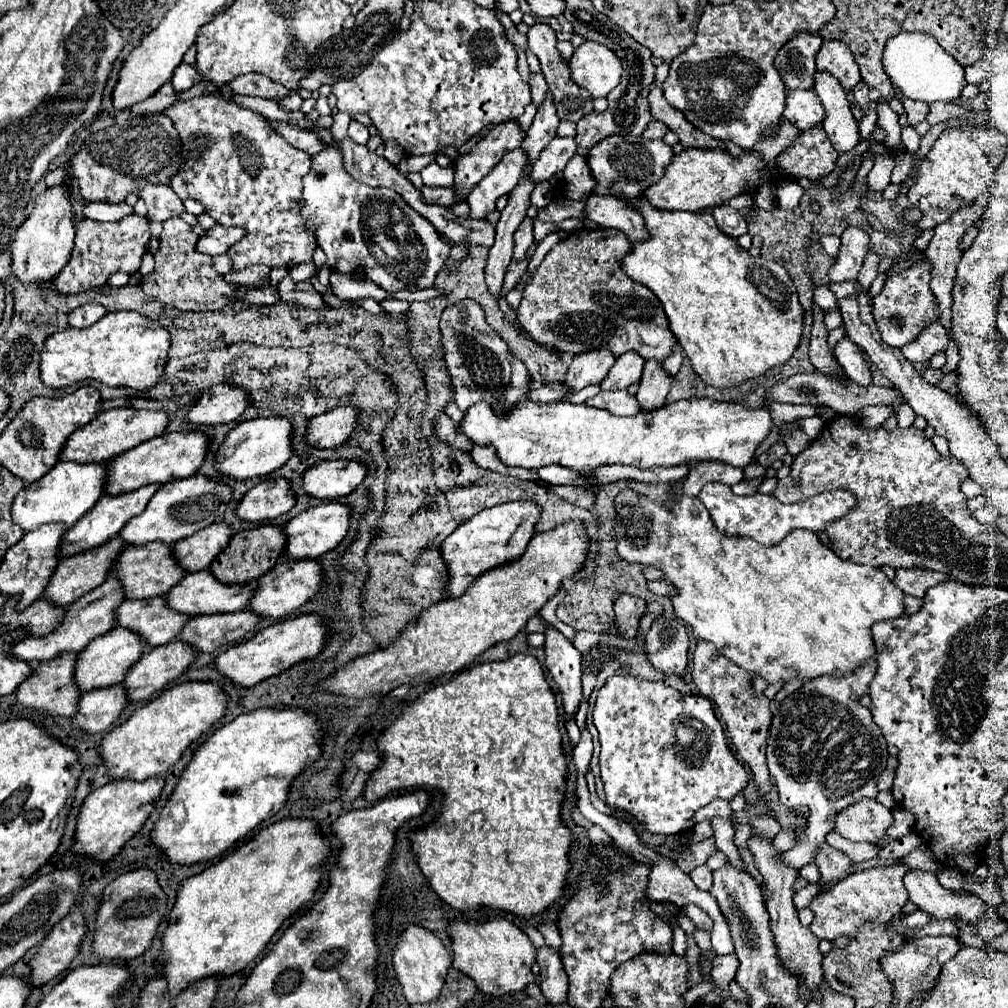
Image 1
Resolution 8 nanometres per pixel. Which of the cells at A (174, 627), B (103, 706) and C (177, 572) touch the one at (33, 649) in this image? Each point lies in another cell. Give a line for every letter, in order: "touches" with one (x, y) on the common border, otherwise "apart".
A: touches (116, 610)
B: apart
C: touches (120, 583)

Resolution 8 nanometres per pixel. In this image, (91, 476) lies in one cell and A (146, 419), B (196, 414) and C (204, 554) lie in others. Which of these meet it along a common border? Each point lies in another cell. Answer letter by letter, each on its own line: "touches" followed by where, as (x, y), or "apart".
A: touches (83, 463)
B: apart
C: apart

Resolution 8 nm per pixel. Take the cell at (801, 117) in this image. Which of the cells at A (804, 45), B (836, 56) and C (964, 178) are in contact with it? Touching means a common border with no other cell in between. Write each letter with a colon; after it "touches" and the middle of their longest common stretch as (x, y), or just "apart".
A: touches (800, 89)
B: apart
C: apart

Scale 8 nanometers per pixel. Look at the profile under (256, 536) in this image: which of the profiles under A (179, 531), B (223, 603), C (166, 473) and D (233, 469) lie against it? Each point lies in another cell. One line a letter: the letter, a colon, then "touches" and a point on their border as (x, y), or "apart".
A: apart
B: touches (228, 583)
C: apart
D: apart

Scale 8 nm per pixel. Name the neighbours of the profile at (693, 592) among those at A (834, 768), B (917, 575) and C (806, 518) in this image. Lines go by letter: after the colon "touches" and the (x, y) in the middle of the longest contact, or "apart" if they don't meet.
A: touches (842, 676)
B: touches (899, 587)
C: touches (744, 536)

